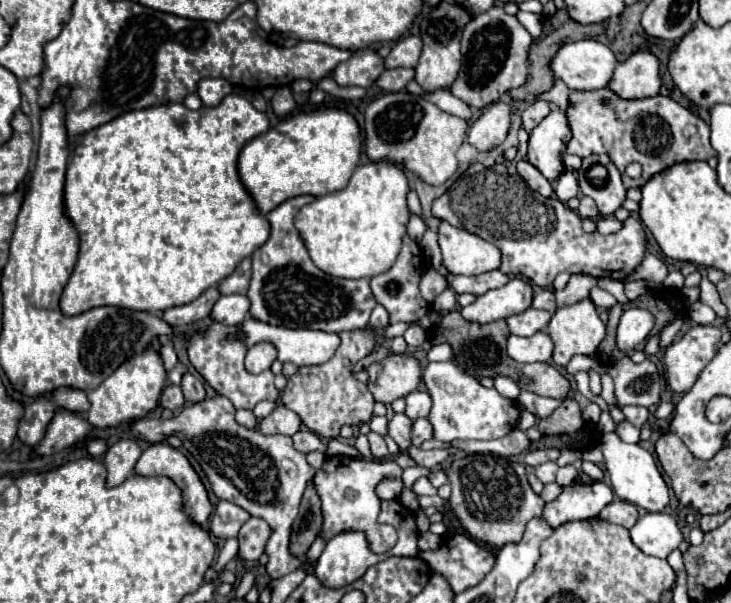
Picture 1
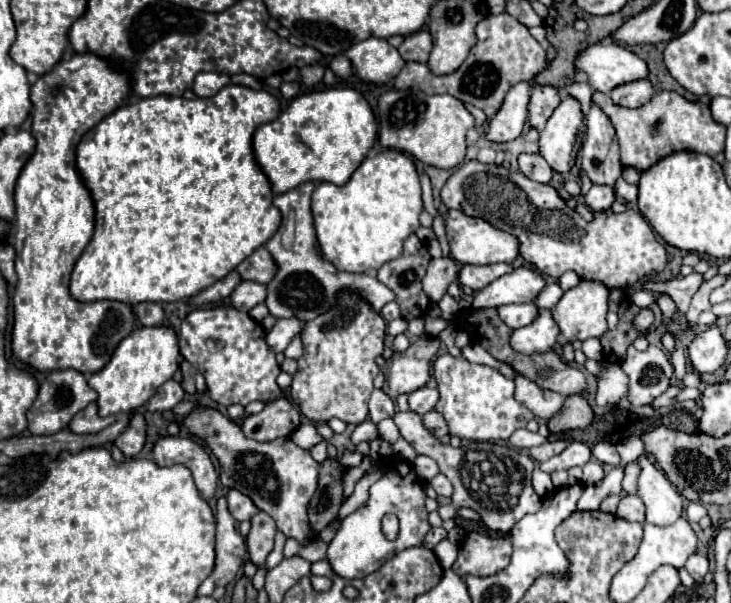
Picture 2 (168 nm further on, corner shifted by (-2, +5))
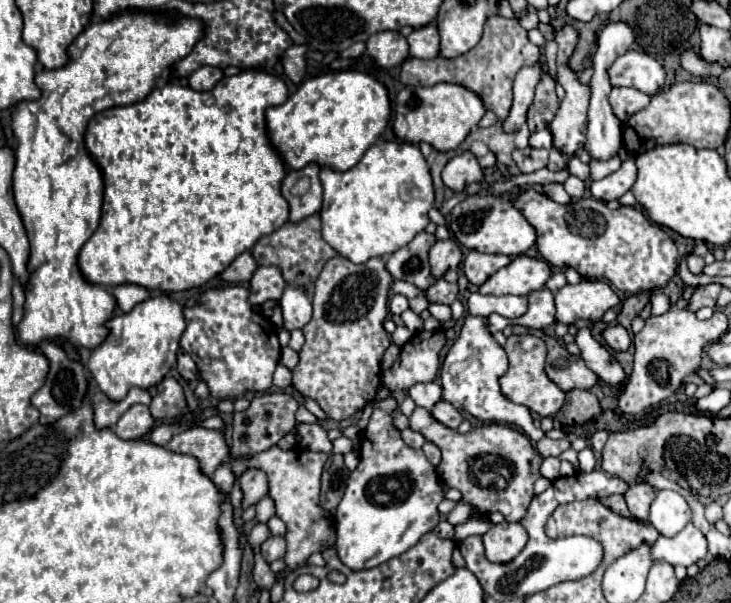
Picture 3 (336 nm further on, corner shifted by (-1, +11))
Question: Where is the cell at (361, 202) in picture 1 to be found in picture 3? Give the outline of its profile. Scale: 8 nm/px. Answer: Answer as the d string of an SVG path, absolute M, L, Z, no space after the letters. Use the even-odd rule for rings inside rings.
M377 142L373 144L359 164L351 170L337 172L333 168L321 168L321 184L323 184L323 238L325 242L337 250L337 254L361 264L375 256L389 256L395 250L409 244L419 232L429 224L429 210L435 202L435 190L429 166L419 150L419 146L409 142Z

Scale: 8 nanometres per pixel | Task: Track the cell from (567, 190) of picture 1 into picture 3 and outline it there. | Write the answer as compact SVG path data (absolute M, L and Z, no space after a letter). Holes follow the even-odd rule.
M569 176L569 178L567 178L567 182L565 182L563 186L565 186L567 194L569 194L573 200L583 198L583 196L585 196L585 190L587 190L585 182L583 182L583 180L579 180L577 176Z

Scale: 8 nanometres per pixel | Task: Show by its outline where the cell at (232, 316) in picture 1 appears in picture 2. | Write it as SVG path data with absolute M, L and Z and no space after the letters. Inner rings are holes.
M240 282L234 292L230 294L230 302L240 312L250 312L256 304L264 302L266 288L258 282Z

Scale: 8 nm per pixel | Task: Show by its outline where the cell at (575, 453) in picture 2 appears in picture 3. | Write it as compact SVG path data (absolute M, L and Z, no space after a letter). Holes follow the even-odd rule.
M555 456L545 458L543 464L541 464L541 476L553 482L555 478L559 478L559 464L561 464L561 460L555 458Z

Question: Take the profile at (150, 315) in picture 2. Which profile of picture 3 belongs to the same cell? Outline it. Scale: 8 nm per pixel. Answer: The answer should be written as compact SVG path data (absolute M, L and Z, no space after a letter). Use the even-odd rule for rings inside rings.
M119 284L119 286L111 288L111 294L115 296L117 306L123 312L131 312L137 302L149 298L149 292L143 286L137 286L137 284Z

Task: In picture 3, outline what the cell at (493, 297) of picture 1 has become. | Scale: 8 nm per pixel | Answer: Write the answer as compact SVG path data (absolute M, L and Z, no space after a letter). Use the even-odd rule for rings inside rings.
M517 256L507 266L497 270L481 288L481 294L515 294L527 296L533 290L541 290L551 276L551 266L541 258L531 256Z

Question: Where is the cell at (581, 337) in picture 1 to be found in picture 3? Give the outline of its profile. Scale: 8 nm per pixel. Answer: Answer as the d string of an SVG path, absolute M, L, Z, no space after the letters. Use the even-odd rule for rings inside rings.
M583 280L579 284L565 284L555 294L557 306L557 322L575 324L585 318L591 322L601 320L605 310L615 308L619 304L619 296L613 288L603 280Z

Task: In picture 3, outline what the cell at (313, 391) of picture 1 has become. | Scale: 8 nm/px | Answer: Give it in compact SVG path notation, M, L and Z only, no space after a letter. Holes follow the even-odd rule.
M335 256L325 264L313 286L313 318L303 328L305 344L299 352L299 364L293 368L293 388L301 396L313 398L331 420L345 420L357 414L365 408L365 404L375 400L381 388L381 360L391 344L391 338L383 328L391 284L393 276L385 268L383 258L371 258L365 264L353 264L343 256Z

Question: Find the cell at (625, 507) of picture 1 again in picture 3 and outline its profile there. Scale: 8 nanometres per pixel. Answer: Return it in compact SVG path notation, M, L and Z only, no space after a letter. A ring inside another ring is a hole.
M635 484L629 488L629 492L625 494L625 500L627 500L627 506L629 506L629 512L639 518L639 520L647 520L649 516L649 506L651 502L655 500L655 494L659 490L655 486L649 486L649 484Z

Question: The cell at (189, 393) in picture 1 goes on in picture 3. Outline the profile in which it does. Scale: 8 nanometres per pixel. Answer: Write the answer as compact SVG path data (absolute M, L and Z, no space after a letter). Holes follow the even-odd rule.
M179 350L179 354L177 354L177 370L179 370L179 374L181 374L186 381L198 379L198 369L195 362L193 362L191 356L189 356L187 352L183 352L183 350Z

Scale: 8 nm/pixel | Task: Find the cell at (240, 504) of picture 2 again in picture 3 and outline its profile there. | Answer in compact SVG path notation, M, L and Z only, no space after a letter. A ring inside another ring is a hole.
M249 468L241 478L241 488L243 488L243 506L247 508L249 504L257 504L261 496L267 494L267 474L259 468Z

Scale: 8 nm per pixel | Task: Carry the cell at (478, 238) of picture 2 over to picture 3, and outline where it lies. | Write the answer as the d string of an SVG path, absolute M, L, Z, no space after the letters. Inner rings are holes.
M479 192L475 196L469 196L449 212L447 228L451 236L469 250L487 254L507 254L507 256L525 254L535 244L537 234L535 228L523 216L523 212L515 208L517 198L519 192L505 192L505 194Z

